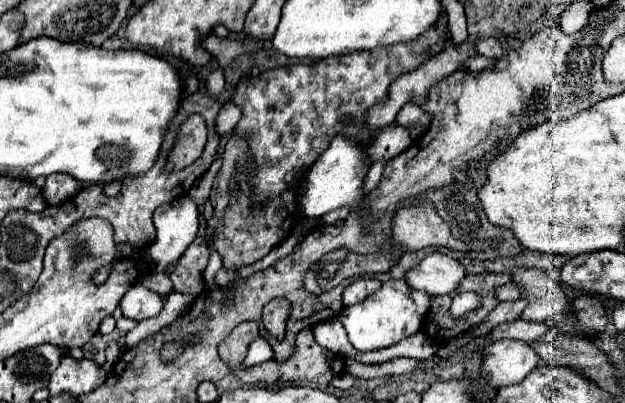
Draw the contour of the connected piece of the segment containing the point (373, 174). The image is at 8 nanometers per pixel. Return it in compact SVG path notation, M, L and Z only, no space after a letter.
M386 161L374 162L369 169L363 185L365 194L369 194L379 184L382 178L382 169L384 169L384 165L386 165Z

